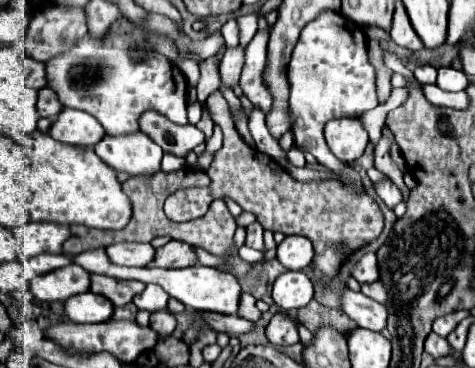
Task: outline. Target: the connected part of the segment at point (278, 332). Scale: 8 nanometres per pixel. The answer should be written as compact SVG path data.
M274 314L270 324L266 326L266 338L274 346L288 346L300 342L298 330L296 330L296 320L286 318L284 314Z

